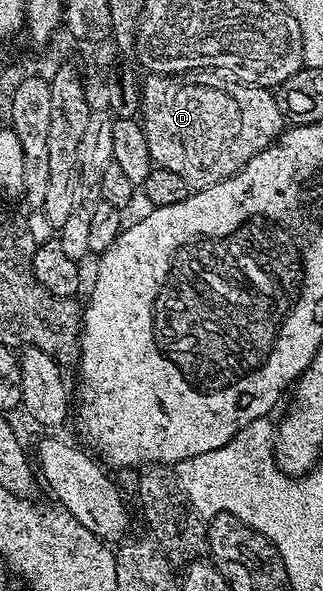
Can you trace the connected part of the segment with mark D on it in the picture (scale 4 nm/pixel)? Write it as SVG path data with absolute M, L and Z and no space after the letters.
M220 74L145 75L139 115L153 165L174 170L192 190L209 188L233 176L285 131L284 109L272 95L267 88L233 82Z

